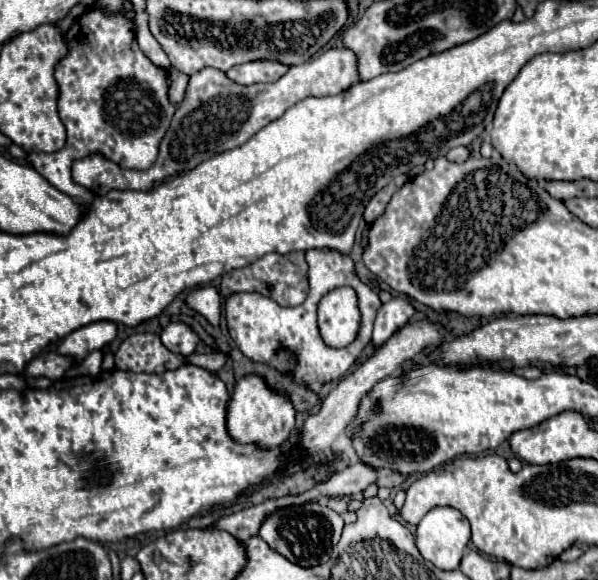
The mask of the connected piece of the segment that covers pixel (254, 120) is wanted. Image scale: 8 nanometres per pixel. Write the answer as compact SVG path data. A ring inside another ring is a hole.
M343 47L329 49L303 65L295 65L281 79L267 85L257 83L253 87L237 87L237 83L229 83L229 79L225 79L223 71L211 67L201 69L195 75L191 75L185 99L173 115L171 127L161 141L161 151L153 167L145 171L123 169L119 165L109 163L99 153L93 153L85 159L79 159L73 165L73 181L77 185L87 187L93 195L105 195L115 189L151 191L157 183L163 183L175 173L179 175L183 171L189 171L217 153L239 147L261 127L279 119L291 105L303 101L305 97L339 95L353 83L357 83L357 57L353 55L353 51L345 51ZM227 119L229 119L229 131L227 131ZM217 141L219 141L219 151L217 151ZM207 149L209 149L209 157L207 157Z

